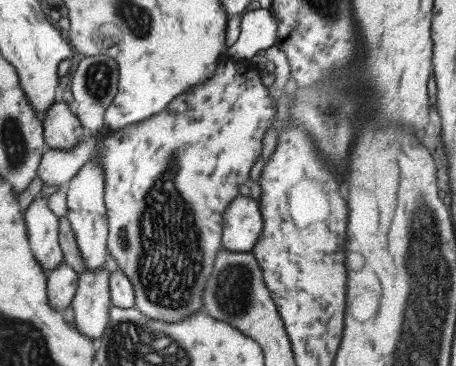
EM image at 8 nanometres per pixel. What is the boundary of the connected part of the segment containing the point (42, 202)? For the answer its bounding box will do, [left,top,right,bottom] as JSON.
[22,195,63,273]

